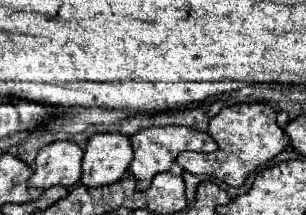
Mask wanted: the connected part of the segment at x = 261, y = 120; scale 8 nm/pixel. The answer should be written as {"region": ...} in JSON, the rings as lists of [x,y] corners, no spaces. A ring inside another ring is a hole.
{"region":[[[243,103],[233,107],[223,107],[211,121],[207,133],[215,139],[219,149],[215,153],[179,153],[177,165],[189,173],[205,173],[223,179],[231,187],[241,187],[251,171],[255,171],[265,161],[273,159],[285,147],[285,133],[277,125],[277,113],[263,103]],[[283,143],[283,145],[281,145]]]}

